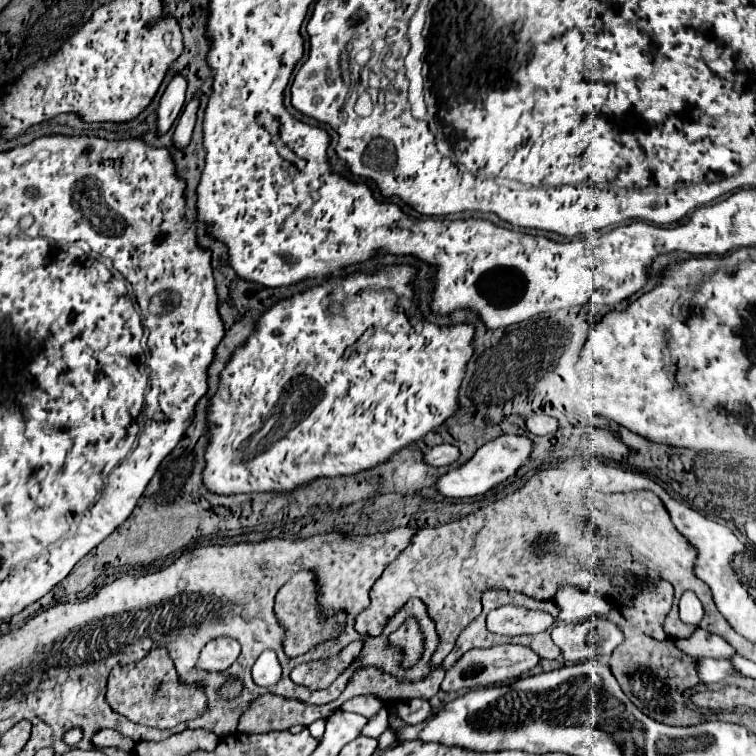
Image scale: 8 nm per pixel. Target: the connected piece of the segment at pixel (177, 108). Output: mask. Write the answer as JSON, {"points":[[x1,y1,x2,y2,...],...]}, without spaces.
{"points":[[175,77,169,83,167,91,163,93,161,105,157,109,157,135,159,137,165,135,175,123,175,119,179,117,185,103,185,87,187,87,187,81,183,77]]}

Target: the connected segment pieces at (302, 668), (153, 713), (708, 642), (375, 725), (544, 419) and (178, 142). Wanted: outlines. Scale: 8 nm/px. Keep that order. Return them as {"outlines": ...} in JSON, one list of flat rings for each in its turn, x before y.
{"outlines":[[[363,639,349,643,337,657,333,659,321,659,311,663,301,663,291,671,291,679,297,685,309,687,309,689,325,689,329,687,345,669,349,669,355,659,363,651]],[[153,649,141,661,115,667,109,673,107,703,111,705,111,709,115,709,115,713,135,723,167,729,205,713,207,699,201,689,193,689,177,681,177,671,165,649]],[[697,629,687,639,677,639,677,646,693,657,713,657,713,659,731,659,735,649,719,635,703,629]],[[381,709,377,715,373,715,373,717,367,719,365,727,361,729,361,735,369,735,369,737,377,739,385,729,387,729,387,711]],[[539,415,539,417,529,417,525,421,527,429,533,433,533,435,547,435,547,433,553,433,557,431,557,421,551,421,553,417,547,417,547,415]],[[197,97,193,101,187,103,187,107,183,109,181,117,179,117,179,123,177,123,177,129,175,129,175,135,173,135,173,147,175,149,185,149,191,141,191,135,193,135,193,127,195,127,195,115,197,115,197,107,199,107,199,101]]]}

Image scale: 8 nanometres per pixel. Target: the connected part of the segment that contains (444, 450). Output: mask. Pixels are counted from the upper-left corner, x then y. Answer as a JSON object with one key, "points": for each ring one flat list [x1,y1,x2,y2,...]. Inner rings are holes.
{"points":[[437,445,425,453,425,461,433,467,449,467,457,463,459,455,461,453,459,449,455,449,455,445]]}

